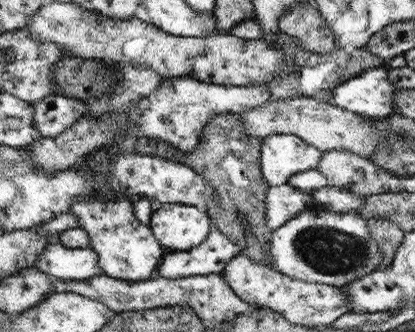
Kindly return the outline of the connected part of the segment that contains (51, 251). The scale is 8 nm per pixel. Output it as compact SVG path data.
M58 242L48 245L33 267L56 279L89 279L104 273L93 249L69 249Z

